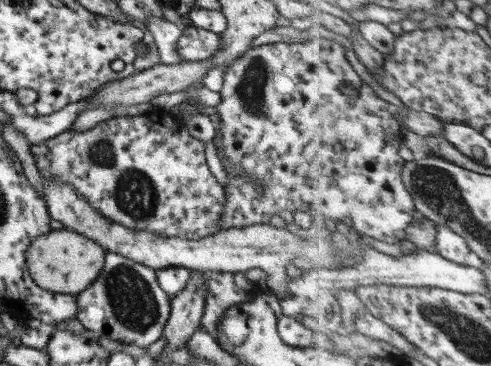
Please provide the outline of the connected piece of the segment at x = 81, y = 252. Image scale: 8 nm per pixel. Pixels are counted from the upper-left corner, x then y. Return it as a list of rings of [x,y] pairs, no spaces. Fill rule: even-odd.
[[[65,228],[51,230],[32,240],[26,251],[27,269],[39,287],[56,293],[78,295],[101,274],[106,254],[99,244],[84,238],[78,232],[67,231]]]

